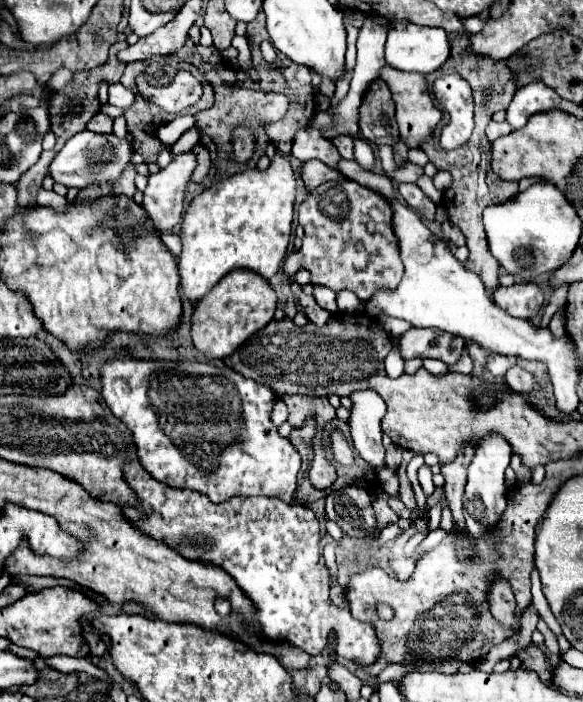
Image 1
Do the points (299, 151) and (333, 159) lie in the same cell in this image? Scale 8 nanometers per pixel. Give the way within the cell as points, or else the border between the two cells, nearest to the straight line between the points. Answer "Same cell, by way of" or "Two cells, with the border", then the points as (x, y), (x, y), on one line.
Same cell, by way of (314, 142)

